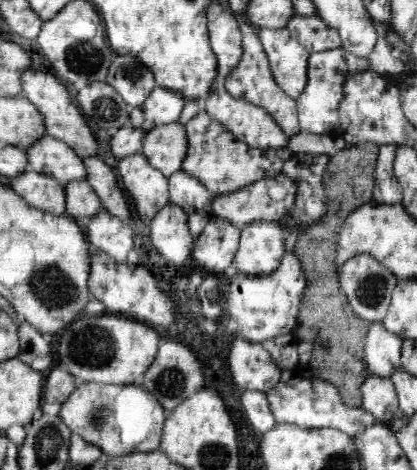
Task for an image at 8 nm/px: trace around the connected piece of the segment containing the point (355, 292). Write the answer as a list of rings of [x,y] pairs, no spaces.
[[[359,253],[345,261],[339,272],[339,278],[341,290],[348,298],[354,313],[367,323],[382,322],[388,313],[393,291],[399,281],[398,277],[391,274],[385,266],[381,266],[370,253]]]

